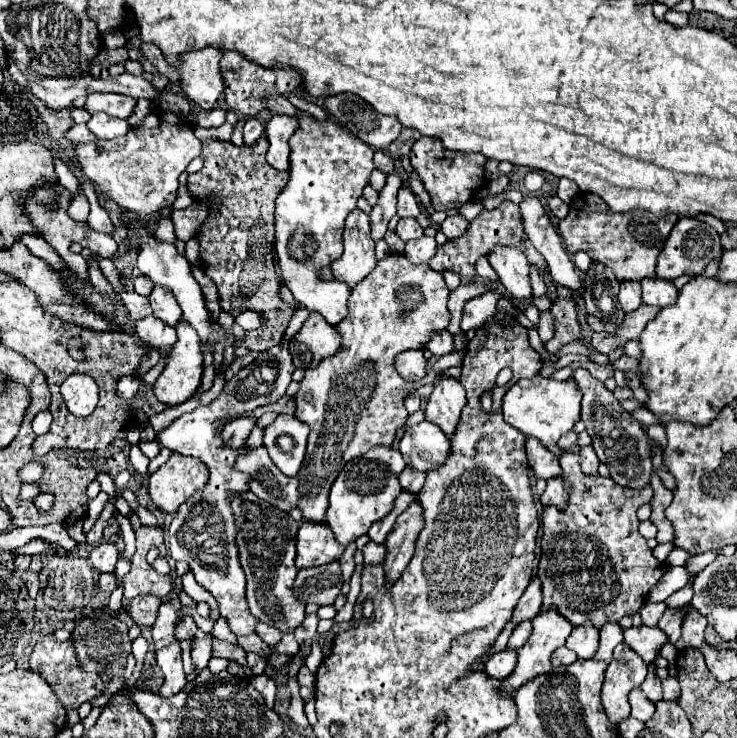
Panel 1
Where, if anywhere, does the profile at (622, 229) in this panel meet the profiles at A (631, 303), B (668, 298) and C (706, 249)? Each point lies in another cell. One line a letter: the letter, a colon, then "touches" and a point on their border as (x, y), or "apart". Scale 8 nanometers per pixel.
A: touches (630, 279)
B: touches (647, 277)
C: touches (663, 245)

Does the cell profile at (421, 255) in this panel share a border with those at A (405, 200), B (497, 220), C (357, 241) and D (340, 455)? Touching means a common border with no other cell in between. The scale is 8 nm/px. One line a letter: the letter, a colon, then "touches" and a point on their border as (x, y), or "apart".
A: apart
B: touches (433, 255)
C: apart
D: touches (412, 262)

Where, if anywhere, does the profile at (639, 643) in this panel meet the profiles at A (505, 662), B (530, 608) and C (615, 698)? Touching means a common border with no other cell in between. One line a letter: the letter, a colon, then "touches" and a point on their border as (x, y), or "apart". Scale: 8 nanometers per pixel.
A: apart
B: apart
C: touches (636, 652)

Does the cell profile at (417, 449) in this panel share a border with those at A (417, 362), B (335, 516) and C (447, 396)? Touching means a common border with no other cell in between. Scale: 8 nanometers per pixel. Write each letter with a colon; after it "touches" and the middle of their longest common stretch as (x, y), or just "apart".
A: apart
B: touches (403, 457)
C: touches (438, 427)

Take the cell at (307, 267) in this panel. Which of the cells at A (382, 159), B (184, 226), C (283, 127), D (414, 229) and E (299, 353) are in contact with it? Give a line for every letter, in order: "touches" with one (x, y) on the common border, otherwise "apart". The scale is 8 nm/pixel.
A: touches (372, 159)
B: apart
C: touches (288, 142)
D: apart
E: touches (324, 318)

